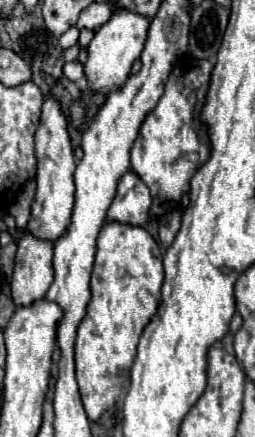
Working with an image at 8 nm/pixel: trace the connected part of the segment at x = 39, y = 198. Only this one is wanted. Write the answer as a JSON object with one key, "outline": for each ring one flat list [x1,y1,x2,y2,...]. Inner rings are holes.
{"outline":[[52,98,44,100,40,126,36,130,36,158,38,158,38,174,36,174,36,196,30,208,30,220,26,232,34,232,34,236,42,236,42,240,58,240,62,232,70,226,70,212,74,208,74,156,68,138,68,120,60,110,60,104]]}

